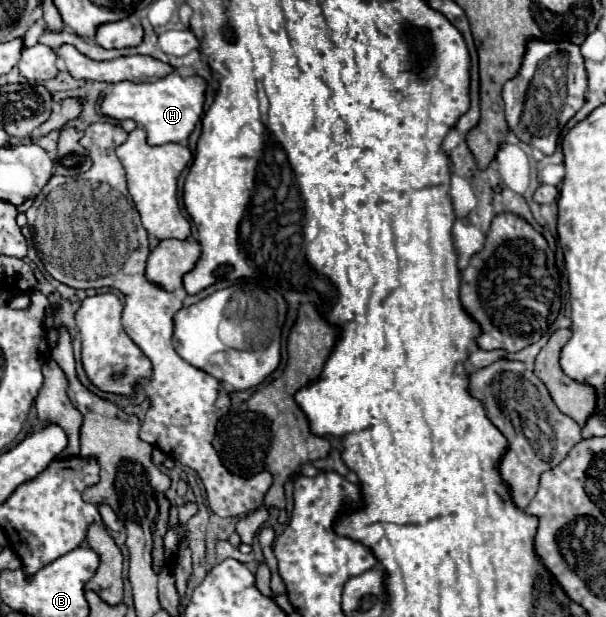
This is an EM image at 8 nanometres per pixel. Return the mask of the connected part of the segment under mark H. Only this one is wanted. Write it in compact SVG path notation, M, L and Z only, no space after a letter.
M176 72L168 74L150 84L134 84L134 82L118 82L112 92L102 102L102 114L126 120L132 118L136 124L144 126L148 132L150 146L162 146L168 142L186 142L194 132L196 124L202 118L206 102L206 80L200 76L182 78Z

